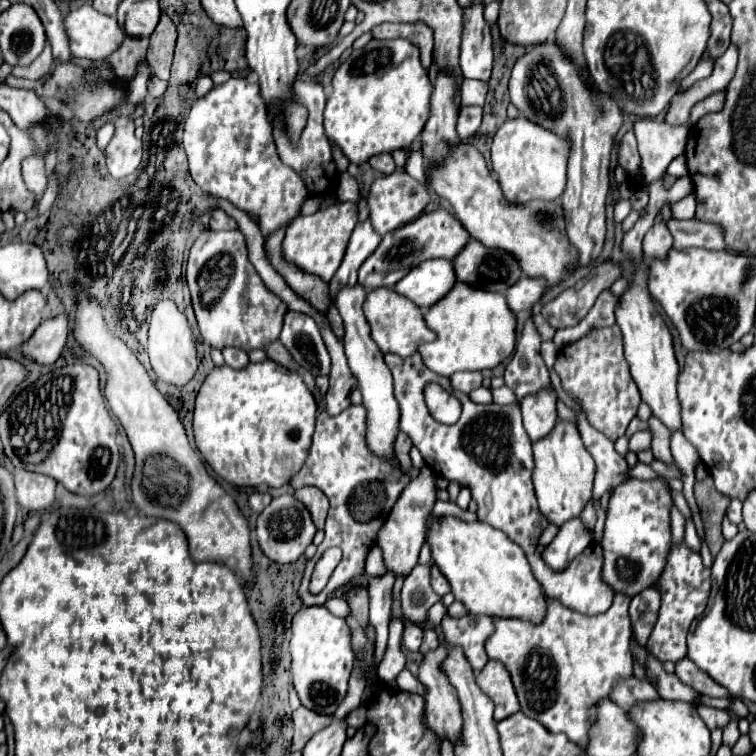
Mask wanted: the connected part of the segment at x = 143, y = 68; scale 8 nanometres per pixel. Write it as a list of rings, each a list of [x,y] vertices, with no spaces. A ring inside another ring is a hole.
[[[142,59],[142,61],[138,63],[136,75],[132,77],[132,81],[130,81],[130,85],[128,85],[128,97],[130,97],[130,101],[132,101],[134,105],[138,105],[138,103],[146,97],[146,83],[148,83],[150,77],[152,77],[150,65],[148,65],[146,59]]]

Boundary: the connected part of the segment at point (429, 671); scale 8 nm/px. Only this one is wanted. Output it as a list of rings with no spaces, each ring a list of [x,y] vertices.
[[[446,647],[430,651],[428,657],[424,657],[424,663],[420,665],[418,679],[428,687],[428,693],[424,695],[428,727],[434,729],[436,735],[440,735],[440,739],[448,735],[454,743],[462,727],[462,713],[456,689],[448,683],[448,679],[444,679],[444,673],[438,667],[438,663],[442,663],[444,657]]]

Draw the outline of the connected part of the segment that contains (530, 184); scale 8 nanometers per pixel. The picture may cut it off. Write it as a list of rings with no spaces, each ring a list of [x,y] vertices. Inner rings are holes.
[[[522,115],[508,119],[496,131],[496,137],[492,141],[492,167],[498,175],[504,197],[510,203],[526,203],[532,199],[560,199],[566,187],[566,163],[570,147],[572,143],[568,137],[560,137]]]

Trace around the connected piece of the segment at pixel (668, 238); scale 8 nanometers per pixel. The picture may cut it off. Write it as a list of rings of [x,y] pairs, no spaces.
[[[658,221],[652,225],[652,229],[644,235],[644,255],[646,259],[654,257],[666,257],[666,251],[672,247],[672,235],[664,221]]]

